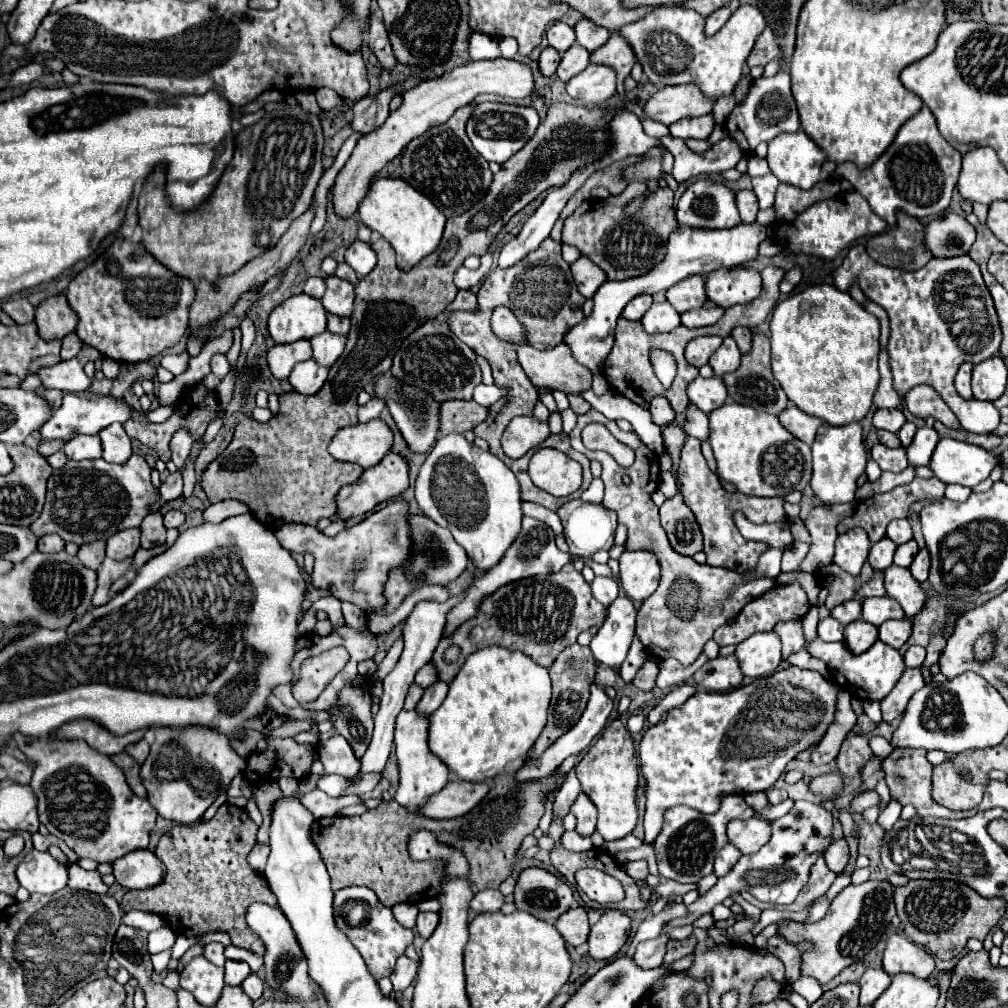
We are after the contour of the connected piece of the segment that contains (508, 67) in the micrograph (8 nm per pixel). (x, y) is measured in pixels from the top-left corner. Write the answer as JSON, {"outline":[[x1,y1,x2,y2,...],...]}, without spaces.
{"outline":[[504,57,486,59,486,61,470,61,466,65,460,65,460,67,444,73,442,77,424,81,416,89,406,91,402,95,402,99,404,99,402,105,388,115,386,123,380,129,364,135,358,141,358,145,354,147,350,159,346,161,342,171,338,173,336,183,332,187,336,213,340,217,354,215,356,209,358,209,358,203,366,197,366,193,370,189,372,177,386,163,390,163,394,157,398,157,402,153,402,149,412,139,420,137,426,129,442,125,444,121,448,121,452,117,452,113,458,107,464,107,464,105,472,103,476,95,484,95,484,93,494,93,494,95,512,97,512,99,522,99,522,97,532,95,534,93,534,73,532,73,532,67,522,63,522,61,504,59]]}

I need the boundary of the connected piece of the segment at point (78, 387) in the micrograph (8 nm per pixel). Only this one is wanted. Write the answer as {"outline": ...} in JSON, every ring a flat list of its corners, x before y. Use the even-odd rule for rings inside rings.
{"outline":[[84,347,84,351,70,361,60,361,52,367,42,367,38,371,42,387,58,389,62,393,86,391,90,387,90,377,84,373,84,365,96,357,100,357,100,355,96,355,94,349]]}

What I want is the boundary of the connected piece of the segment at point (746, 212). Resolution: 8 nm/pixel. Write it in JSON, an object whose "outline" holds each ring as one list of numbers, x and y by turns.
{"outline":[[736,191,736,205,740,211,740,219,742,223,754,223,756,221,756,213,758,213,758,199,754,195,754,191]]}

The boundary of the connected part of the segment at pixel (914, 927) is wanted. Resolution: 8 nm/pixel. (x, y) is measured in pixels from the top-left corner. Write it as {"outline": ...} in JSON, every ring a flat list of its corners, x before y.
{"outline":[[918,879,910,881,908,885,896,887,894,903,902,921,904,935,916,945,926,947,940,959,954,959,956,955,960,955,970,937,984,941,984,937,1006,911,1004,899,984,899,974,889,968,889,968,885,944,879]]}

